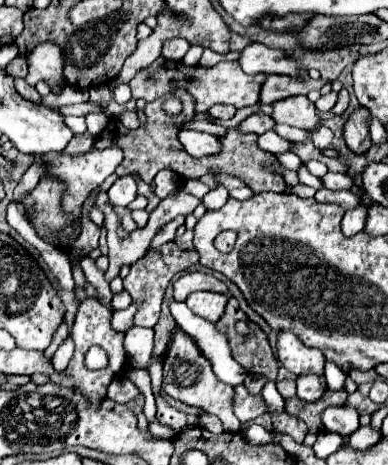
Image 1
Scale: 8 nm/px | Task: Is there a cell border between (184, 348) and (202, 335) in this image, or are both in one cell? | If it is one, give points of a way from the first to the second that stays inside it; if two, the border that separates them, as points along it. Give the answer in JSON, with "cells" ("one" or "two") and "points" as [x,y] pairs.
{"cells":"two","points":[[177,328],[192,338],[192,341],[196,344],[196,349],[199,349],[199,352],[211,364],[213,374],[221,382],[234,387]]}

